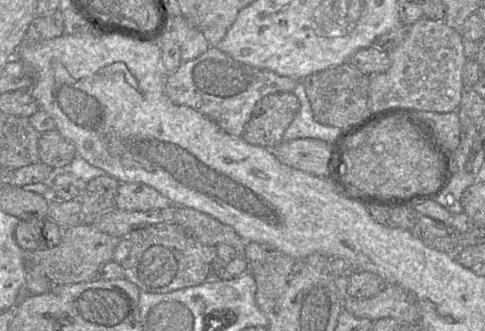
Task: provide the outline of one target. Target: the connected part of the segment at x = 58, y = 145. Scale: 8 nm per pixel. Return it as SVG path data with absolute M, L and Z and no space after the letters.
M56 129L41 134L38 150L40 162L51 166L55 171L66 169L77 154L74 144Z

